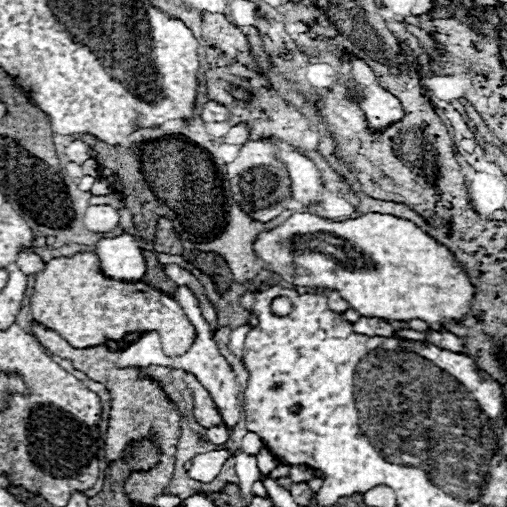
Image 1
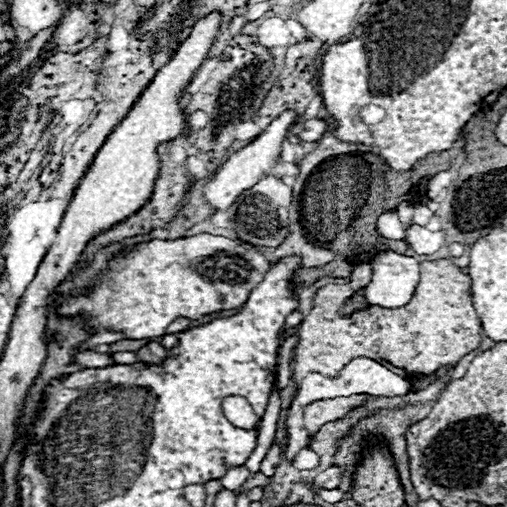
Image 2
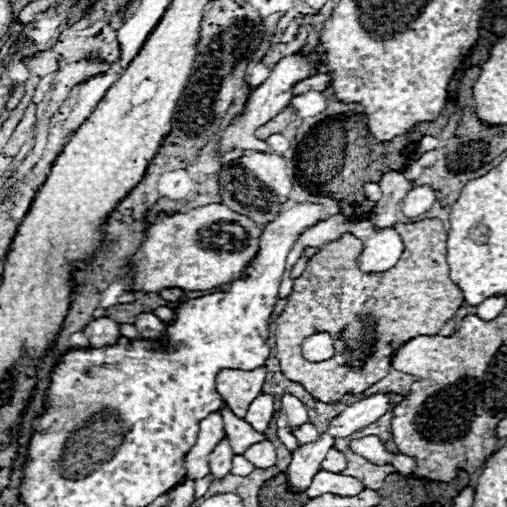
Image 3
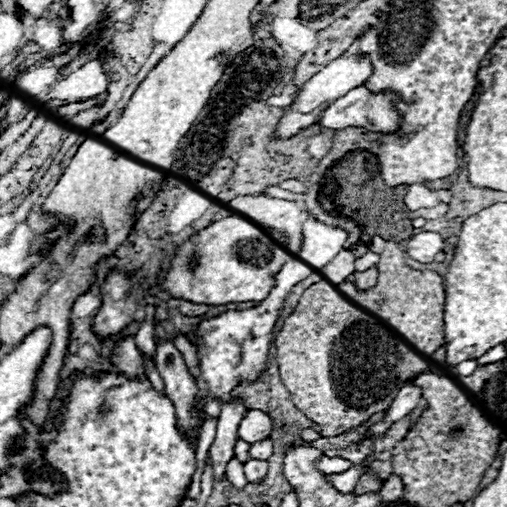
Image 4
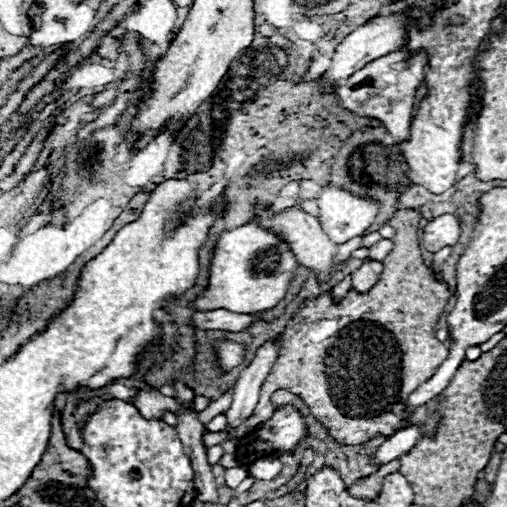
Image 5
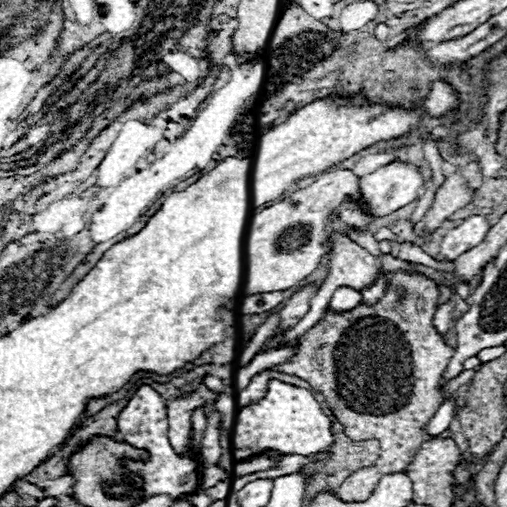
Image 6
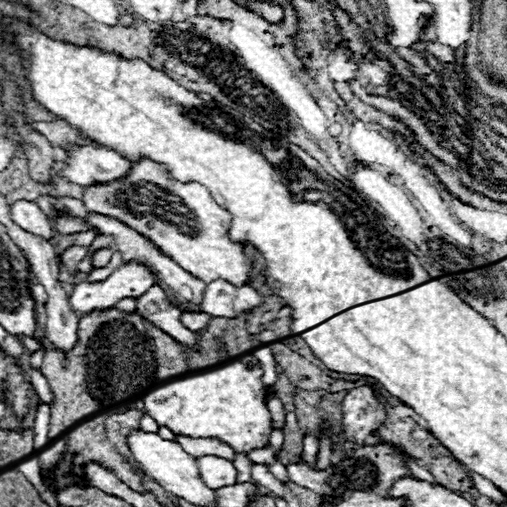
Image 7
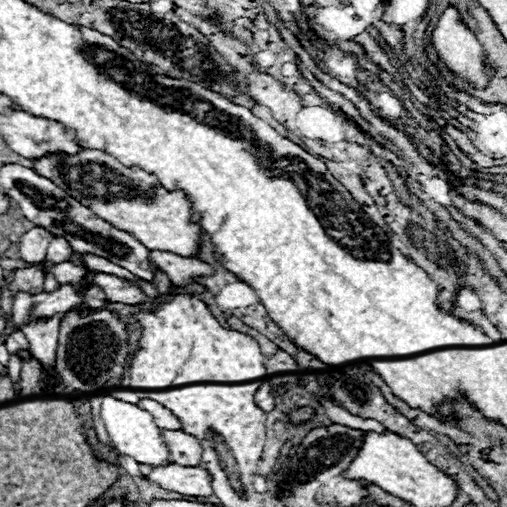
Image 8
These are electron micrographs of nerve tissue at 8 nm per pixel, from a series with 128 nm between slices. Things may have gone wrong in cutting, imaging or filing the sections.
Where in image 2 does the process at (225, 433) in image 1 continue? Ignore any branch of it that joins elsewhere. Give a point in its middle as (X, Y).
(306, 459)

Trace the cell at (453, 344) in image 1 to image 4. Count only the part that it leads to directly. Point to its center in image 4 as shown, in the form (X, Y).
(125, 356)

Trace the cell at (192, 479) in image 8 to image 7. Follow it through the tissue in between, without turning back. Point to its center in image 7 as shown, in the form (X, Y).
(231, 499)

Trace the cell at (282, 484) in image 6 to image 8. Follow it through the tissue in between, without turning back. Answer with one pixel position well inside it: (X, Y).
(133, 430)

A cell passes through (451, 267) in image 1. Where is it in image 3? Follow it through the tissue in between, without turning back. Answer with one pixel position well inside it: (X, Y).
(207, 247)

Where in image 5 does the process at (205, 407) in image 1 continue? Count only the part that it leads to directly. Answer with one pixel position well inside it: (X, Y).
(355, 384)

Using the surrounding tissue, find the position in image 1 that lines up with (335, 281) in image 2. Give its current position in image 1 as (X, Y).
(174, 258)

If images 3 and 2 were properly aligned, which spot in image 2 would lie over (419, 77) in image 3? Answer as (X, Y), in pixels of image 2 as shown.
(441, 112)

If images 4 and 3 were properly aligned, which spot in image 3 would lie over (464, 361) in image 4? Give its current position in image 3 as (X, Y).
(476, 309)

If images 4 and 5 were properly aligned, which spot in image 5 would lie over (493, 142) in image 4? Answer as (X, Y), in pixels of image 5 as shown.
(491, 120)

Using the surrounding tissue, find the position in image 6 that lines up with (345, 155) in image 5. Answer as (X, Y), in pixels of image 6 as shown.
(367, 149)

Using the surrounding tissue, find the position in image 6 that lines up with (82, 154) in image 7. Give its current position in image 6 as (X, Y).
(432, 163)

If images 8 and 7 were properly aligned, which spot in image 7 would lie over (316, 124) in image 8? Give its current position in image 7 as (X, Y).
(345, 148)

